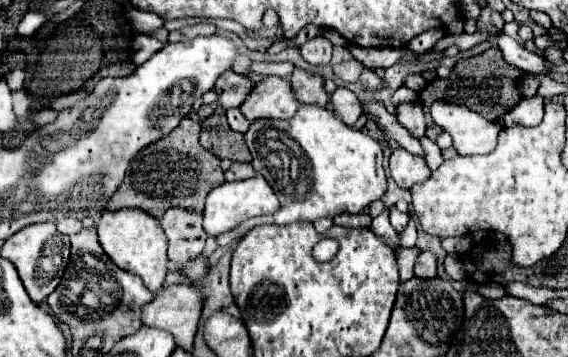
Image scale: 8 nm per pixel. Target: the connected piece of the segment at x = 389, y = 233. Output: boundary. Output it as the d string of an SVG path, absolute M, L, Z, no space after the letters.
M385 210L385 212L381 212L377 218L373 218L371 230L373 230L389 248L397 248L397 246L399 246L399 236L397 236L397 232L391 228L391 224L389 224L389 210Z

